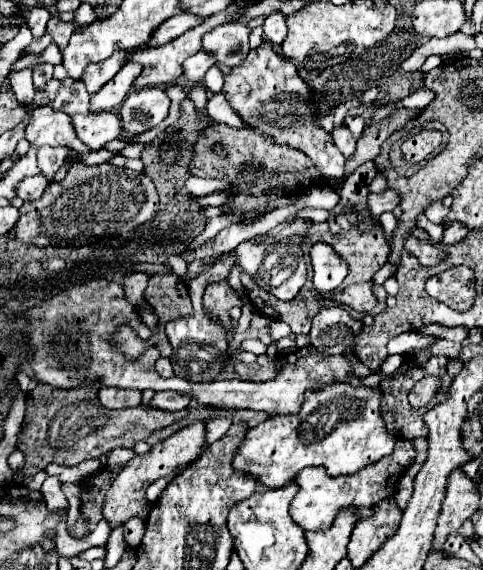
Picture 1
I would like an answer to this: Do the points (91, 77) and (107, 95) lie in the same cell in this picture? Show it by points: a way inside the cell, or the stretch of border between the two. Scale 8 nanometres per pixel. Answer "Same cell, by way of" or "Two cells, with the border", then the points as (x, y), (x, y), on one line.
Two cells, with the border (91, 95), (102, 88), (106, 82), (109, 82), (122, 69), (122, 66), (127, 63)

